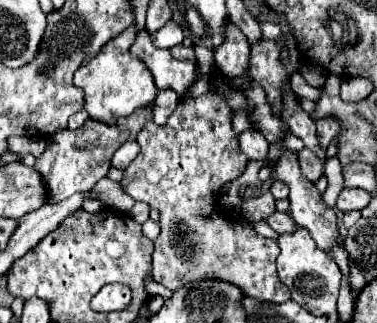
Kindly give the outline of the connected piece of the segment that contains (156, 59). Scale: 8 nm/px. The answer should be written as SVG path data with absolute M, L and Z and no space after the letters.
M140 31L136 35L136 41L130 47L130 55L136 55L146 63L158 89L174 89L178 95L184 95L184 91L194 81L196 63L176 61L168 49L160 49L152 43L148 31Z

